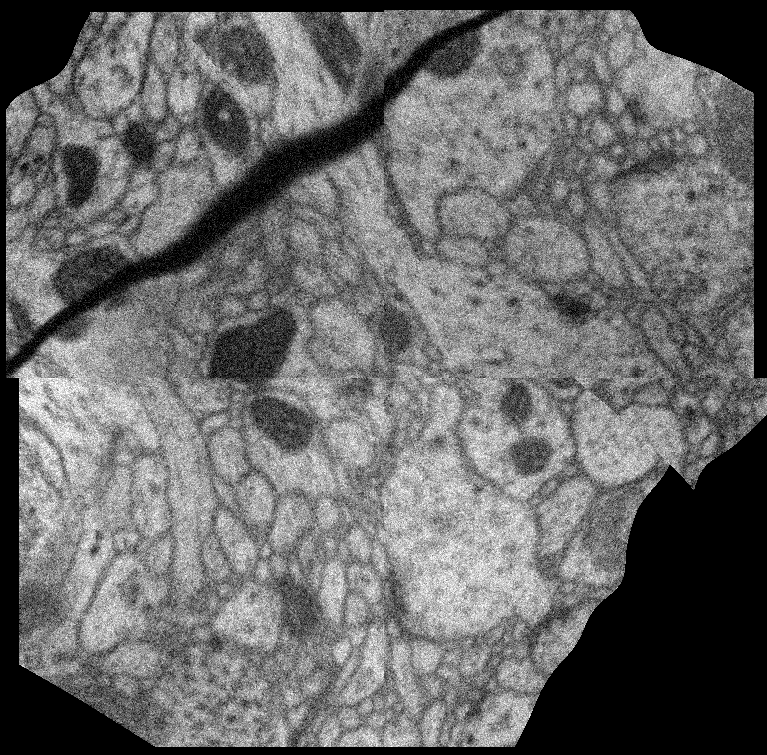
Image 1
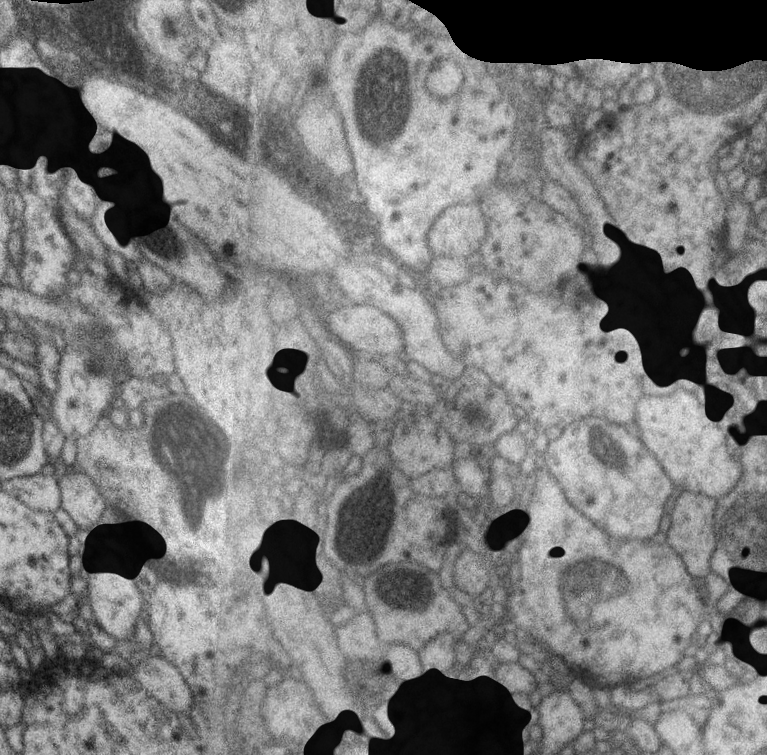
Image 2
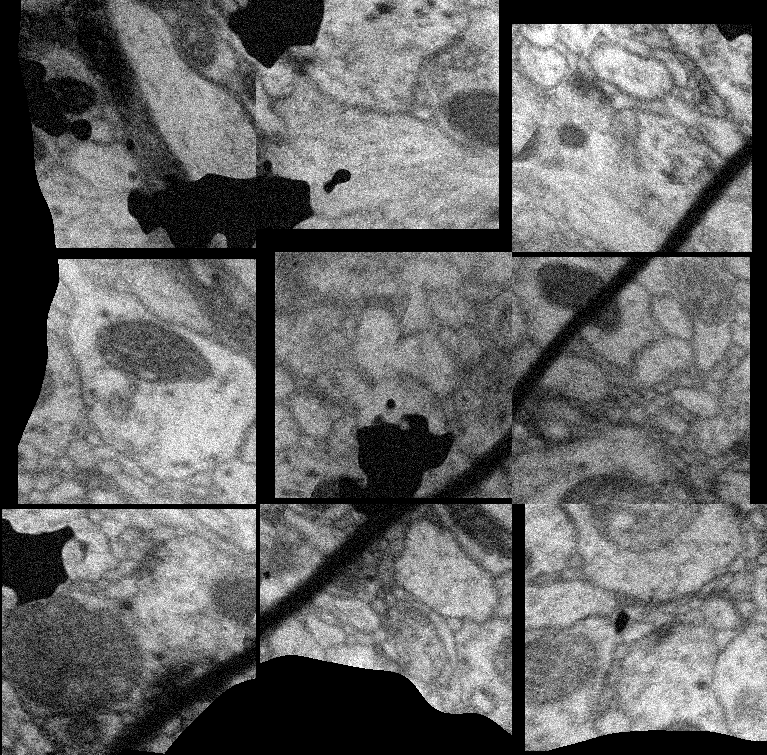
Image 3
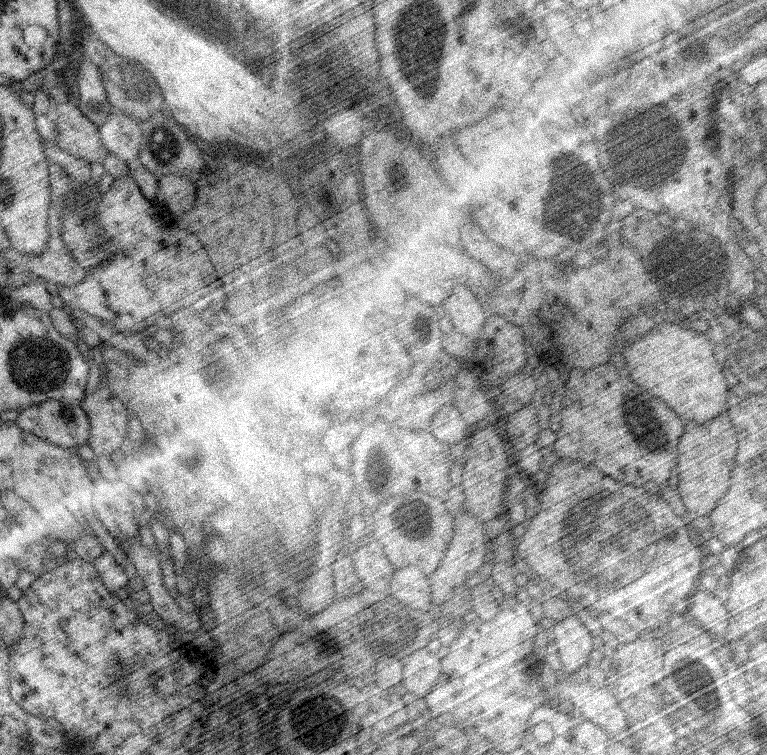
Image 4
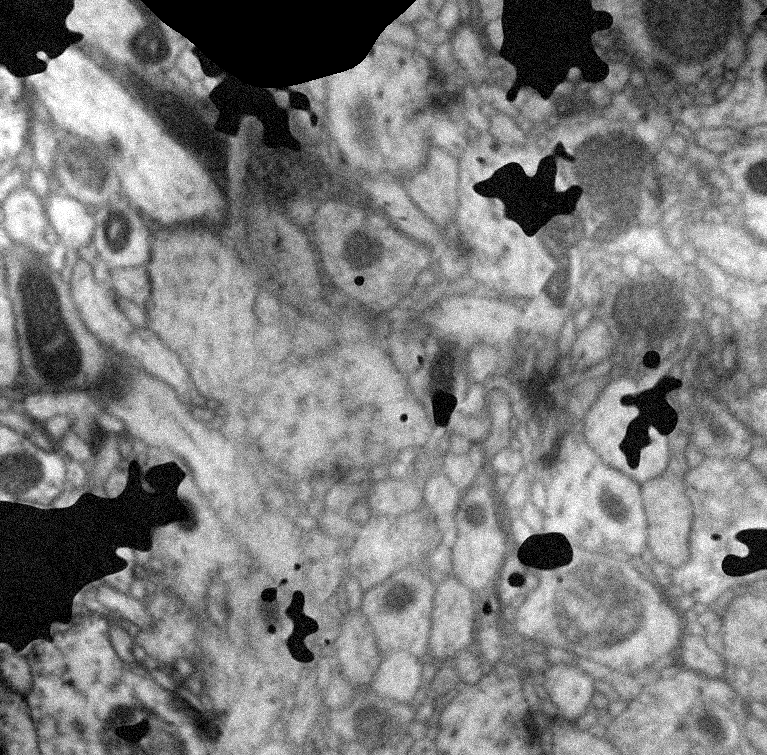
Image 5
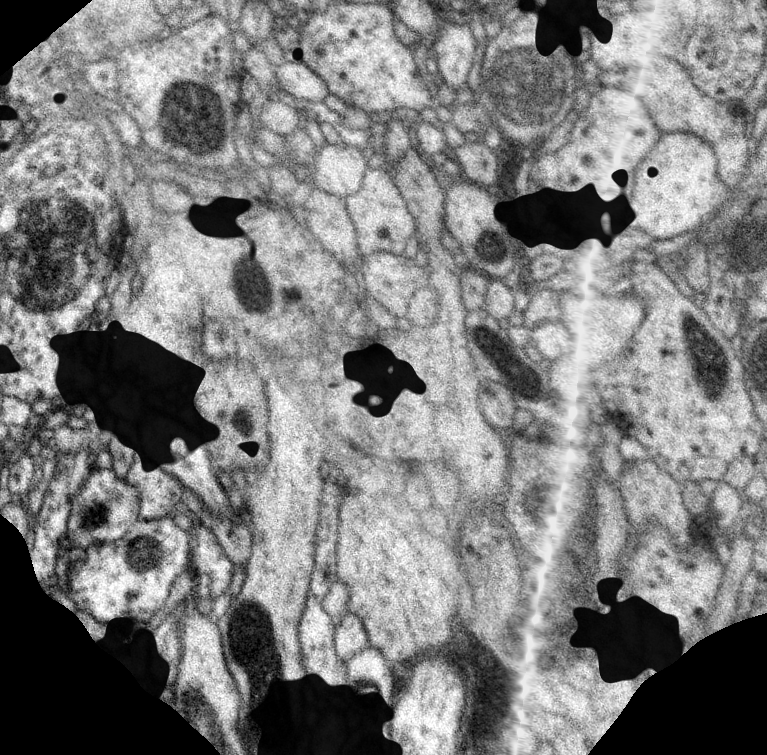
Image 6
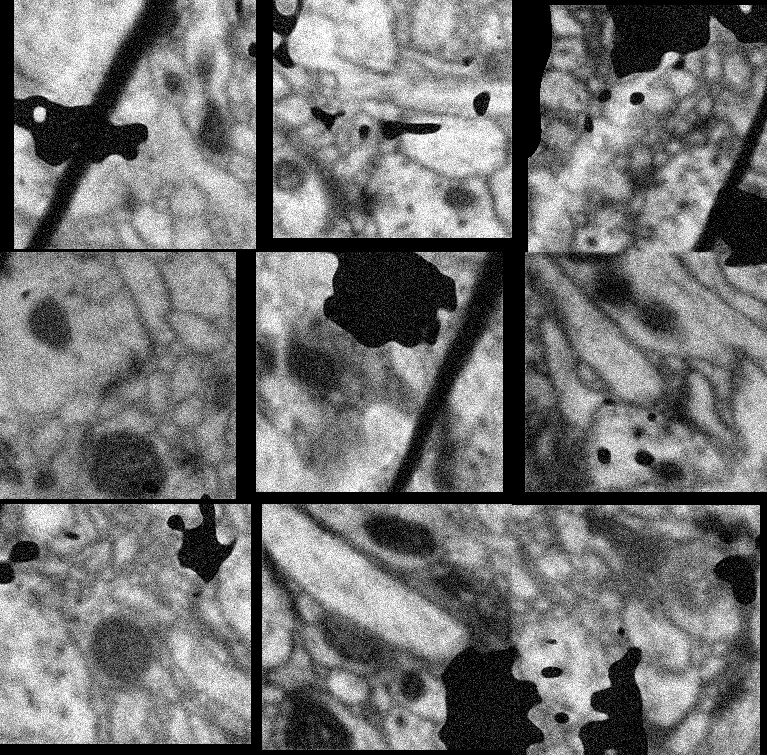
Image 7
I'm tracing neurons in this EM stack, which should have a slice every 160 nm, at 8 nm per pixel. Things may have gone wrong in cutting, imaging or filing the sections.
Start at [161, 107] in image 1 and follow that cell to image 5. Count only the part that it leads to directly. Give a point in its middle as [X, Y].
[23, 219]

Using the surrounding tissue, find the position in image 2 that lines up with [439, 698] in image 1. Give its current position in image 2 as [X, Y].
[653, 732]

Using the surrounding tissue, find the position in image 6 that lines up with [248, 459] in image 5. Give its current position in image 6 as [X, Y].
[319, 410]

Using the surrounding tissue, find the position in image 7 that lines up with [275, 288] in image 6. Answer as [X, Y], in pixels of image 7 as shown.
[62, 311]

